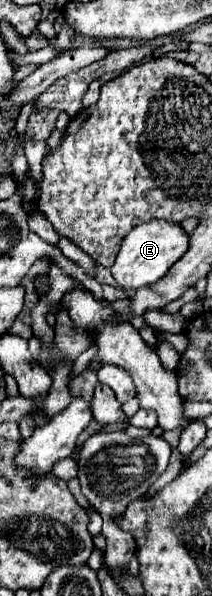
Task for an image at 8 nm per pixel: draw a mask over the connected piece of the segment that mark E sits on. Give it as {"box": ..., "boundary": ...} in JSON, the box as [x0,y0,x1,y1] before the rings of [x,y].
{"box":[111,221,189,289],"boundary":[[[169,221],[143,223],[139,227],[135,227],[123,239],[115,265],[111,267],[111,275],[115,277],[115,281],[121,289],[139,289],[139,287],[151,285],[157,279],[165,277],[169,267],[183,257],[187,247],[189,247],[187,233],[177,223],[169,223]]]}

